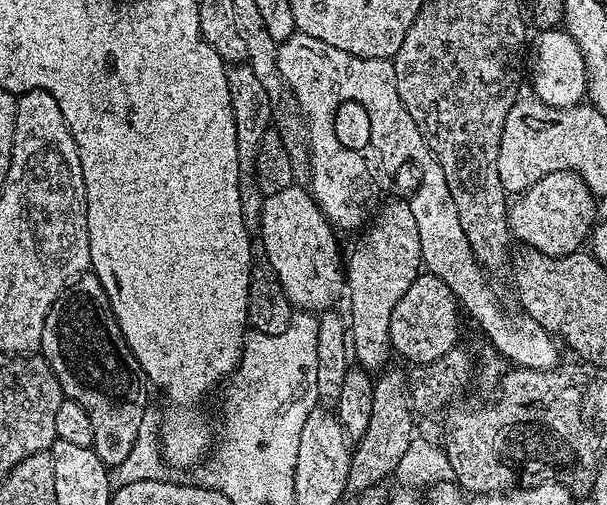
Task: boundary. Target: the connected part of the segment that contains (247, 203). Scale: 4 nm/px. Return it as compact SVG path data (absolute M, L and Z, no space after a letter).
M236 64L228 70L228 87L230 88L230 108L234 108L234 128L238 136L238 168L240 183L238 196L242 200L242 220L250 232L260 229L260 213L265 195L256 182L256 158L260 155L264 133L272 126L272 109L270 96L266 96L266 88L254 76L247 64Z

